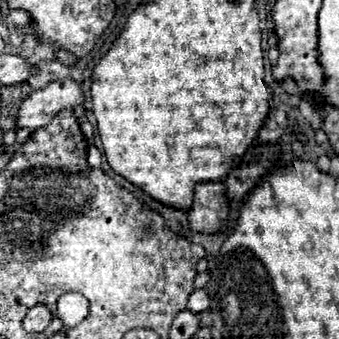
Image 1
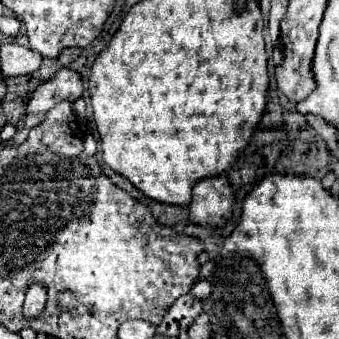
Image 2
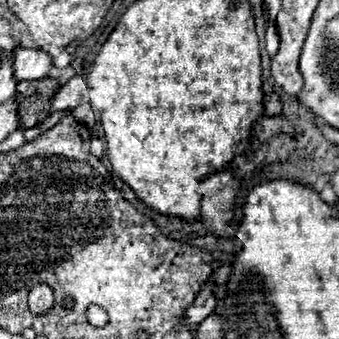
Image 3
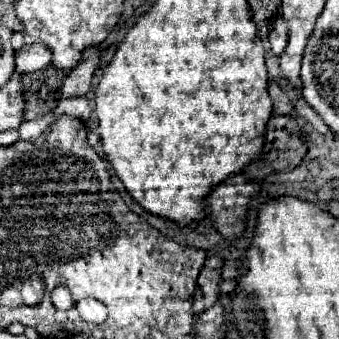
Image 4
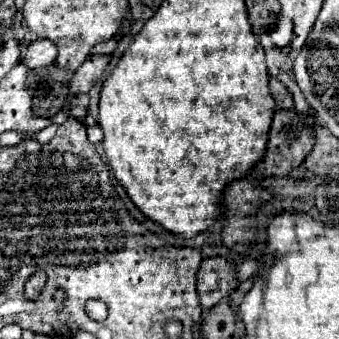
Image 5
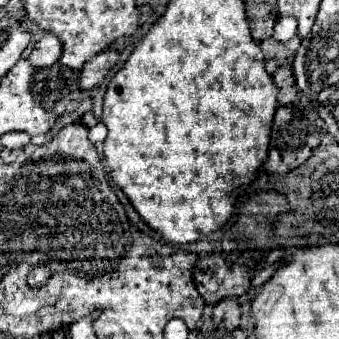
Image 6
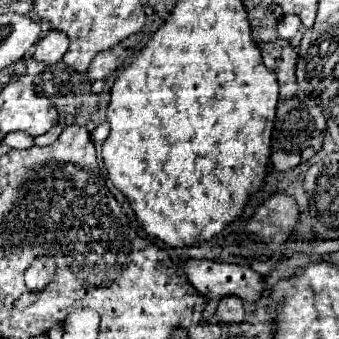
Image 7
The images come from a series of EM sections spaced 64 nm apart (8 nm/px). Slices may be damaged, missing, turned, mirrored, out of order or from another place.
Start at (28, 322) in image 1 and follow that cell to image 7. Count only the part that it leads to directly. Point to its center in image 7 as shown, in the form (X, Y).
(38, 277)

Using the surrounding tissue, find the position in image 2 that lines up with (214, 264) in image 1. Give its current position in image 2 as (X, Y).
(209, 255)

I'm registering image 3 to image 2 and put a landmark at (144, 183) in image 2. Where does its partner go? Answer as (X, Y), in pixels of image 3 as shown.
(150, 188)

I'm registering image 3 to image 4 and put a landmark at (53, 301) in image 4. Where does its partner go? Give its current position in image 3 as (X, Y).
(59, 306)

